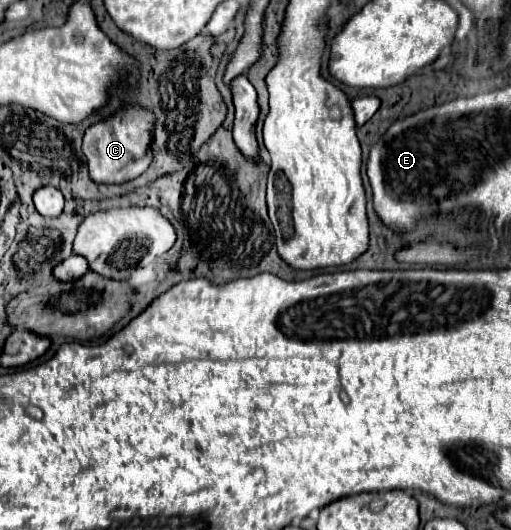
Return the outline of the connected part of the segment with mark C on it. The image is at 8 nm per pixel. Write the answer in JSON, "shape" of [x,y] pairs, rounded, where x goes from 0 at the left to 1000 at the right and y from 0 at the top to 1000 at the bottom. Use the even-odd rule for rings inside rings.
{"shape":[[[249,202],[229,217],[178,236],[162,258],[162,292],[170,300],[174,330],[186,345],[237,349],[272,334],[299,296],[284,296],[299,251],[299,213],[276,202]]]}

